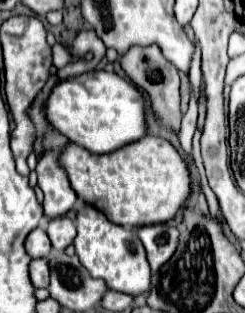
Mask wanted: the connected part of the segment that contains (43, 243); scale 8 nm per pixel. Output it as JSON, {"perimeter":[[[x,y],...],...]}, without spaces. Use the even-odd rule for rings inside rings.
{"perimeter":[[[44,228],[32,230],[32,234],[28,234],[24,246],[26,246],[26,250],[28,250],[28,254],[32,258],[48,258],[50,250],[52,250],[50,238],[48,238],[48,234],[46,234]]]}

